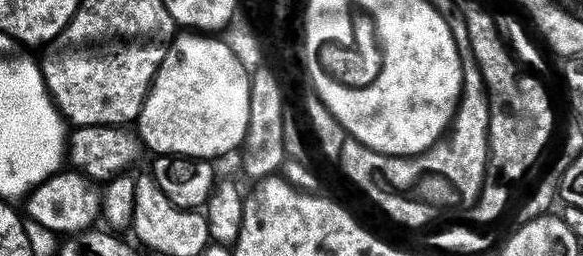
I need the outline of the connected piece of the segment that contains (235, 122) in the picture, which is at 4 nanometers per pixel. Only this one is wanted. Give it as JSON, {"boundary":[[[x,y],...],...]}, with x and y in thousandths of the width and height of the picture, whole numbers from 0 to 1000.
{"boundary":[[[316,125],[298,148],[286,230],[257,352],[249,426],[235,469],[244,555],[271,609],[314,609],[338,625],[374,625],[419,570],[429,496],[432,289],[383,152],[345,129]]]}

